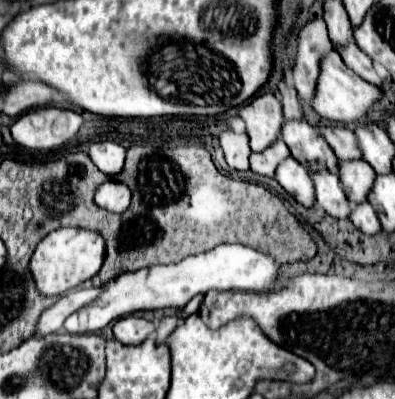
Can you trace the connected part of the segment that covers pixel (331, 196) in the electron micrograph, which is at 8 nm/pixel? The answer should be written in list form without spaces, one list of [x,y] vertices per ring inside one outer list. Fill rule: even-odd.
[[[311,174],[317,192],[317,206],[321,206],[329,216],[343,220],[351,214],[351,204],[343,196],[341,180],[337,174]]]

